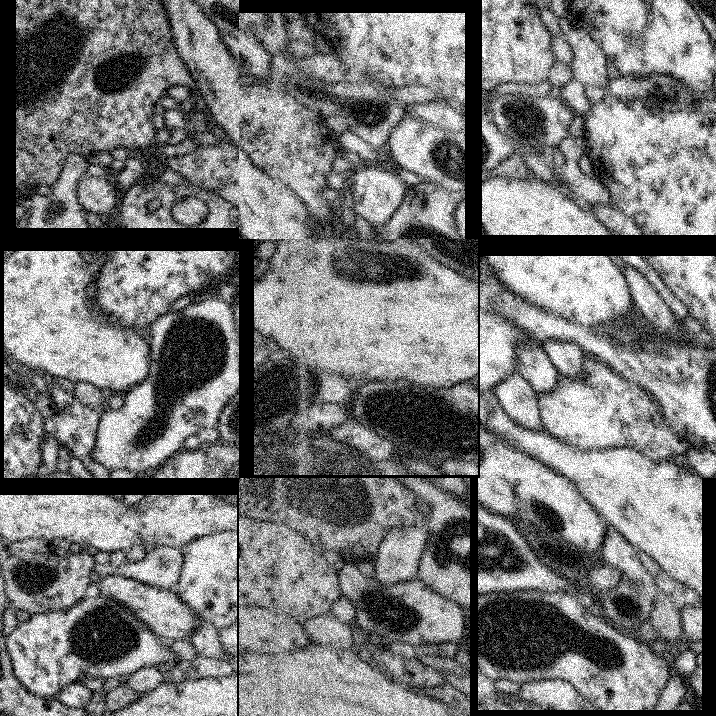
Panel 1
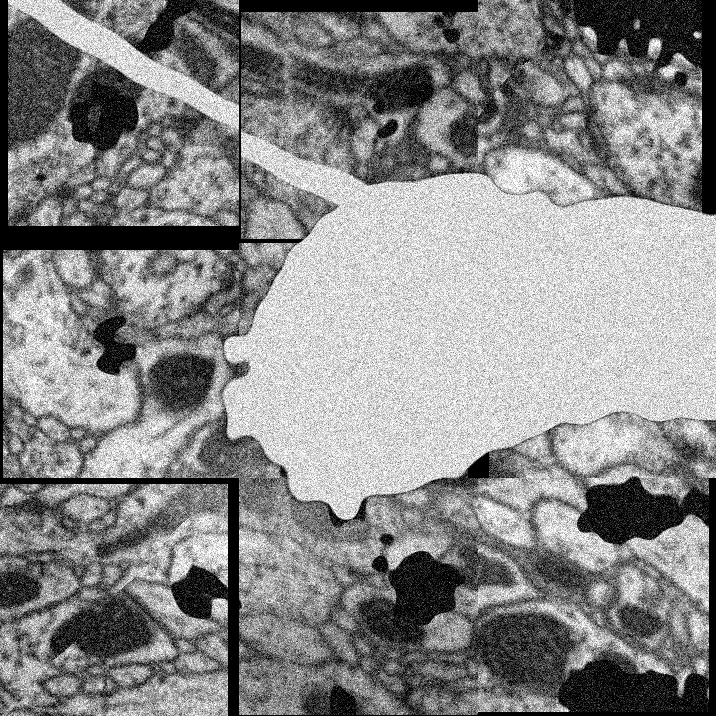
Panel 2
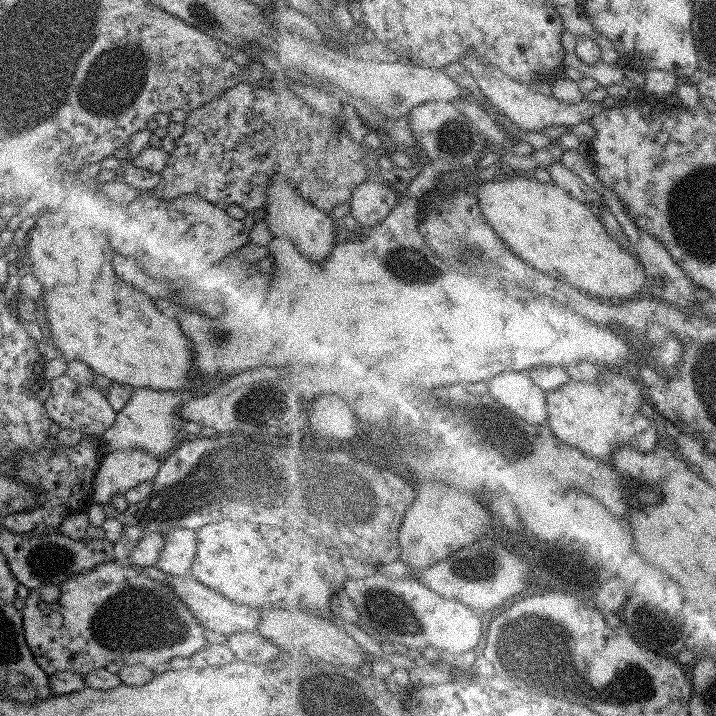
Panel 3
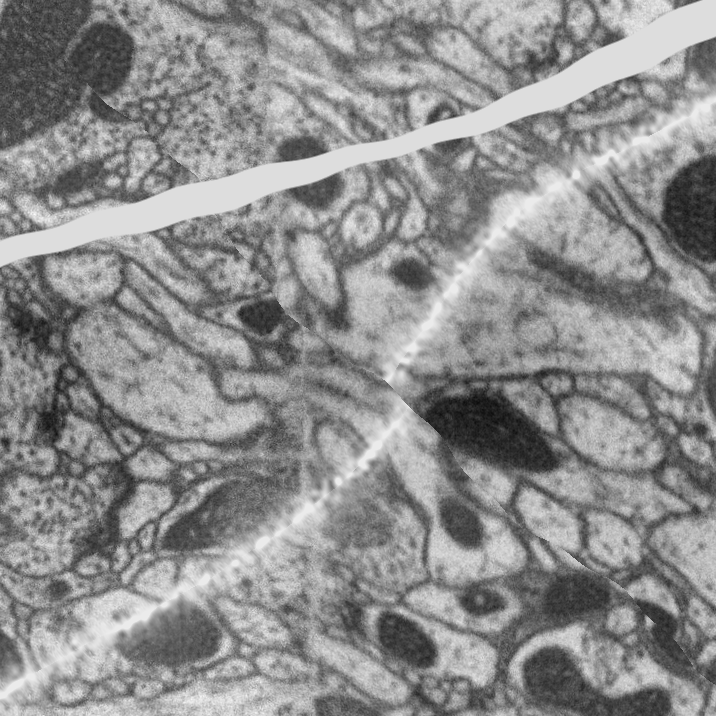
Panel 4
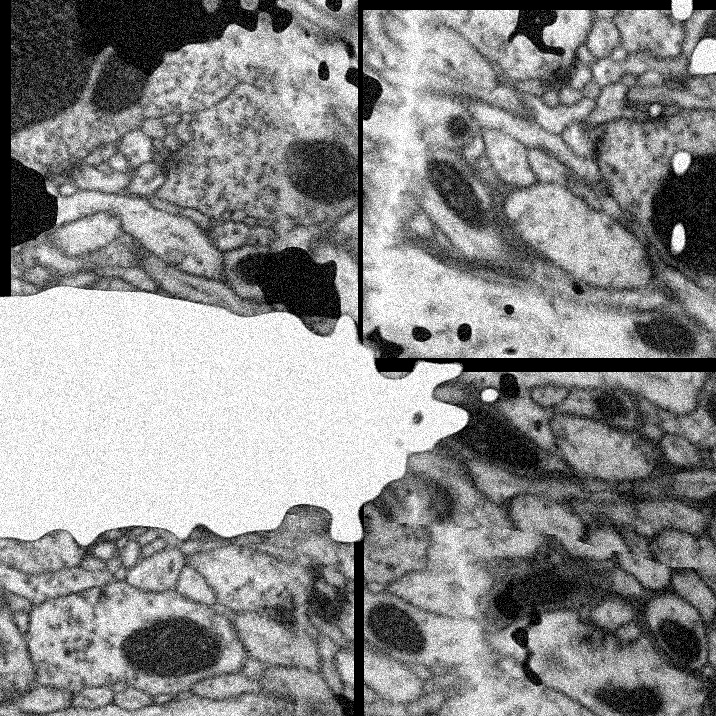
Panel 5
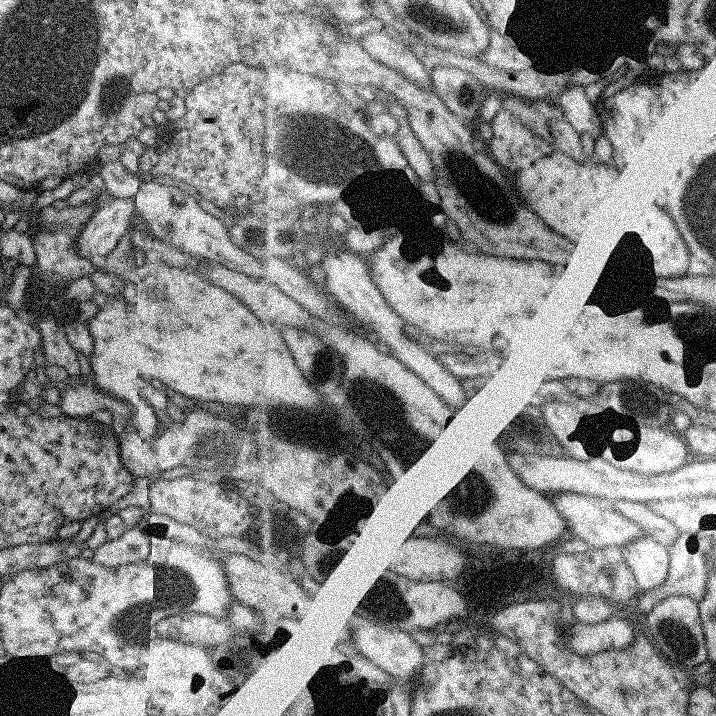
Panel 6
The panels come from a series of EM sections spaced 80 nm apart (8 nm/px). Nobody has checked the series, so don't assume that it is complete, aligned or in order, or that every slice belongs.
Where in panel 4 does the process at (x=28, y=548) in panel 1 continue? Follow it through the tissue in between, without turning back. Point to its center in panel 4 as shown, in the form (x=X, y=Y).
(x=43, y=594)

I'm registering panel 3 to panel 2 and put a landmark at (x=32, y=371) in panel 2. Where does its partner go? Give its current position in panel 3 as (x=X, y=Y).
(x=62, y=319)

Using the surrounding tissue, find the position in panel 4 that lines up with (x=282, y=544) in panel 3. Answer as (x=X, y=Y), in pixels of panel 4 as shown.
(x=300, y=563)

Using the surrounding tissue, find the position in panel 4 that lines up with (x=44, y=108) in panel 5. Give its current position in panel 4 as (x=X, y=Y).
(x=49, y=110)

